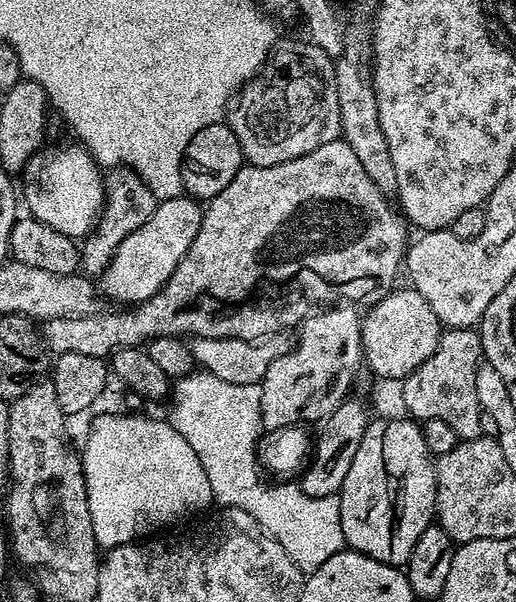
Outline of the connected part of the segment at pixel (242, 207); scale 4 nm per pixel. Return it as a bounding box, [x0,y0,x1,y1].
[39,138,410,358]

